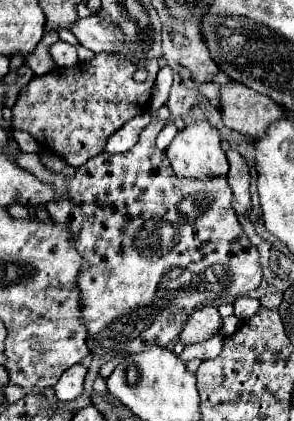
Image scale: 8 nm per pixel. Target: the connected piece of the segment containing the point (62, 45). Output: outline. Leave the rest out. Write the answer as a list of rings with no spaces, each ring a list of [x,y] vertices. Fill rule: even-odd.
[[[57,41],[55,45],[51,45],[49,49],[51,57],[55,59],[55,63],[59,67],[73,67],[77,63],[77,51],[73,45],[65,43],[65,41]]]

